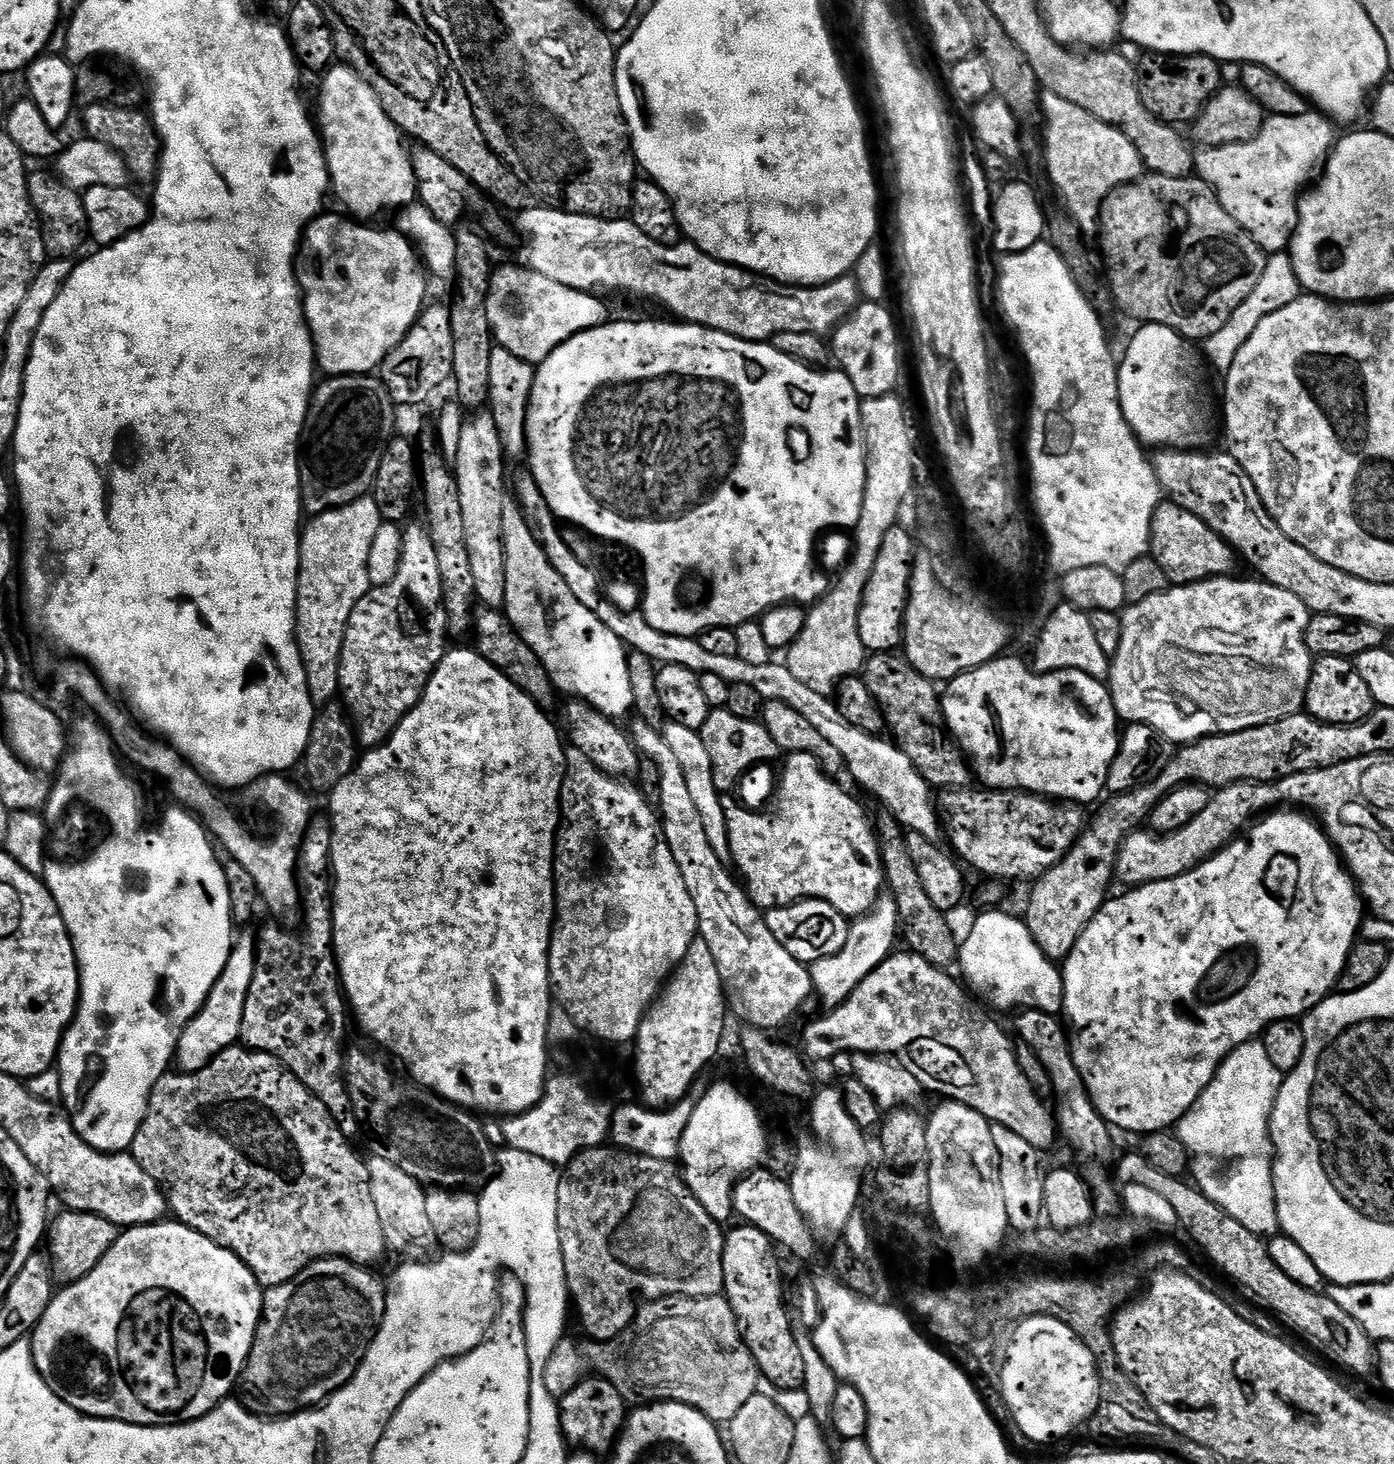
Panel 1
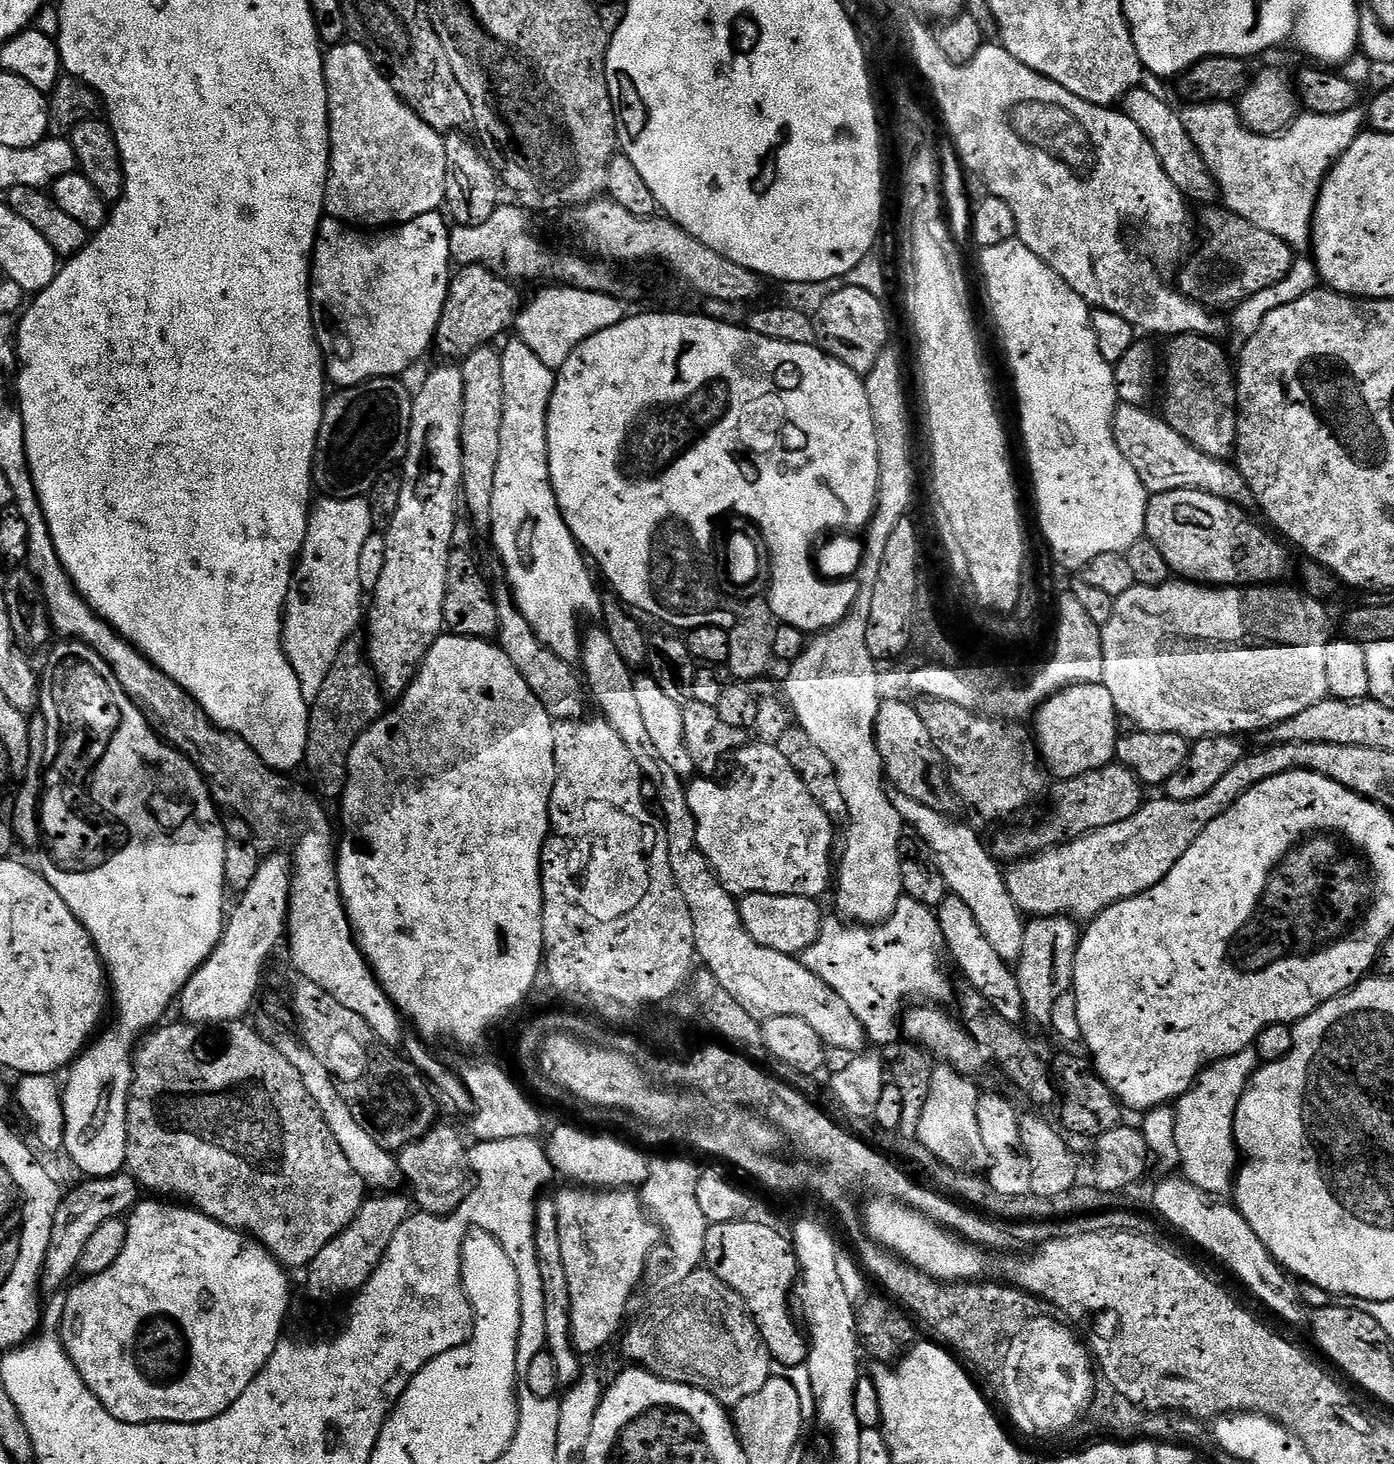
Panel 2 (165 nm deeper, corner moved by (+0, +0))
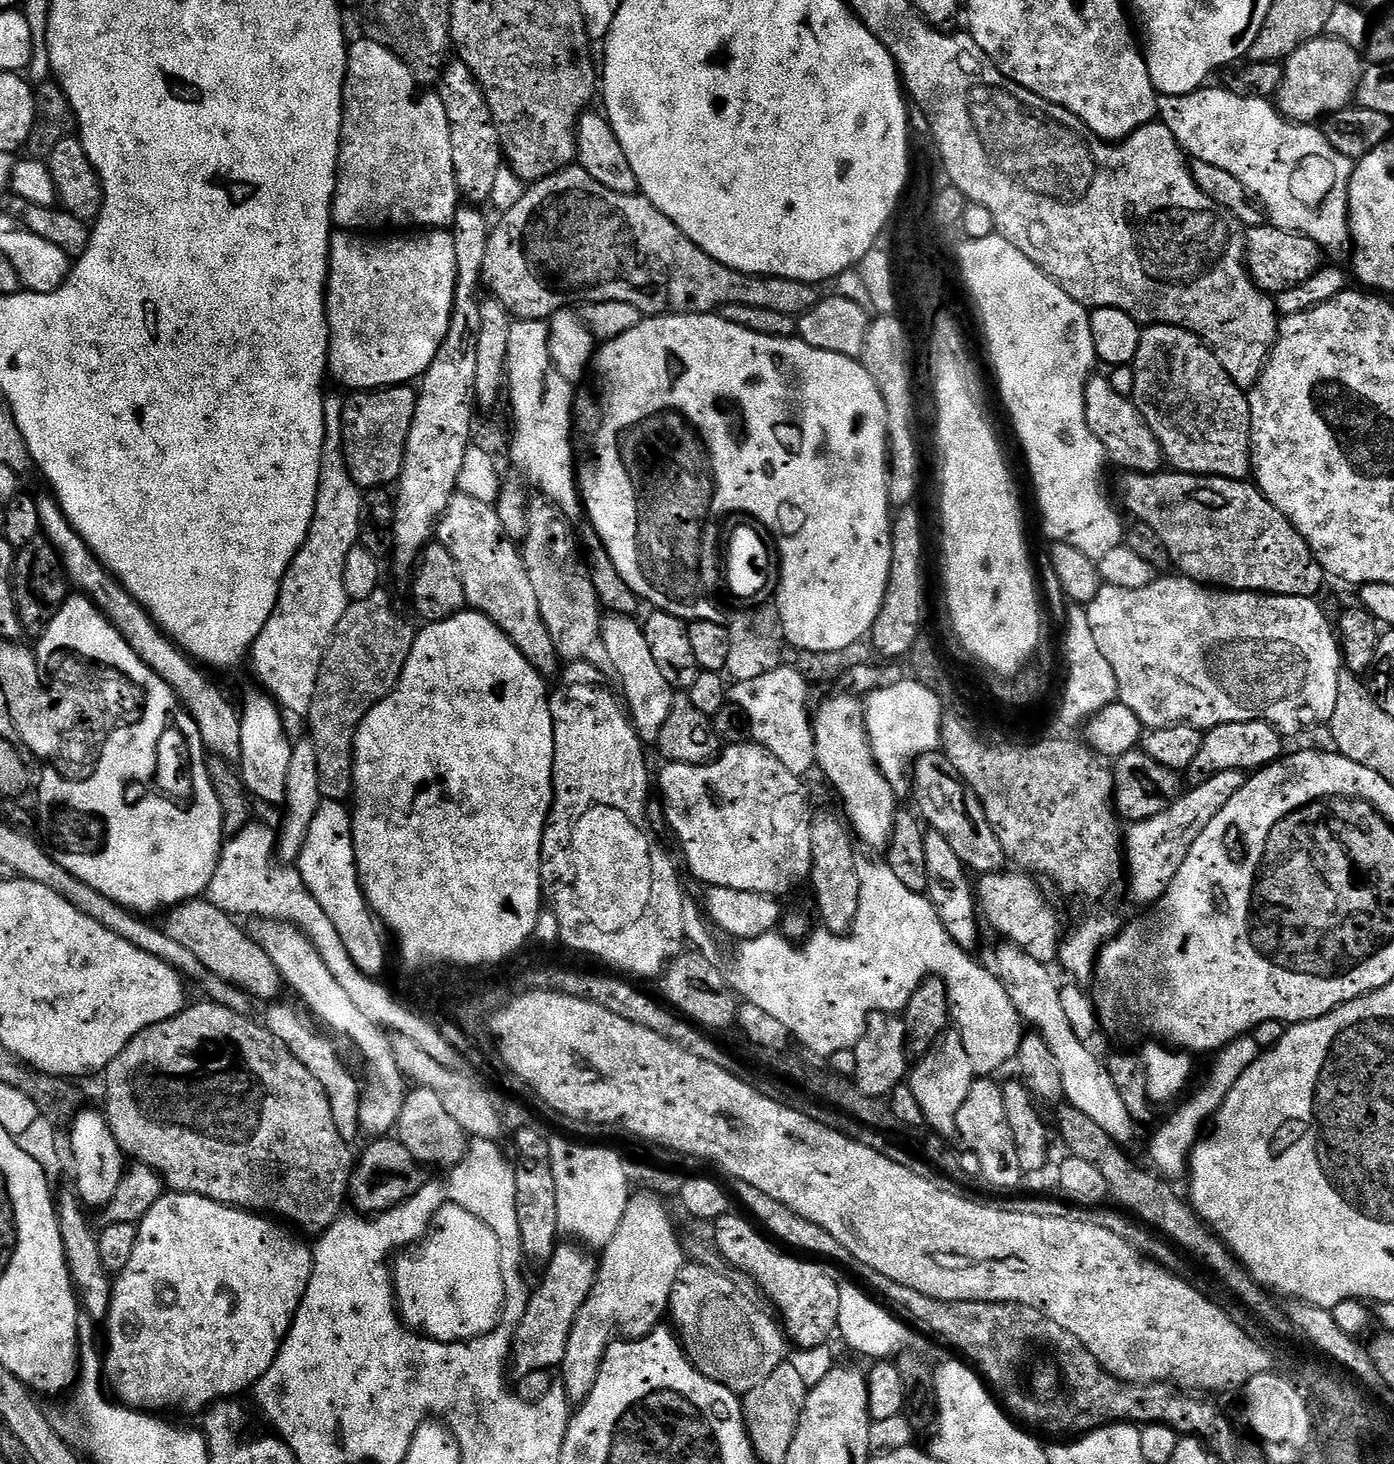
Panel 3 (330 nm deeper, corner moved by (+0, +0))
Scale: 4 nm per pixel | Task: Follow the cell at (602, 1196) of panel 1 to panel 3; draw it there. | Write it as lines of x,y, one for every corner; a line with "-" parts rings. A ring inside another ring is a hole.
576,1242
557,1243
556,1253
548,1259
540,1285
535,1285
529,1295
526,1314
512,1339
510,1368
517,1377
559,1369
578,1310
582,1310
596,1281
597,1267
597,1257
587,1247

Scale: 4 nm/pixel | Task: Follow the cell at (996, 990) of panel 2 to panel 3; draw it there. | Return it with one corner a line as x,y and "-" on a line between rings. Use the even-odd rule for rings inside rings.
931,830
925,831
925,833
923,833
922,839
926,856
928,901
934,906
942,926
946,926
946,934
950,934
950,938
954,938
954,942
965,950
975,949
975,944
980,940
982,920
978,915
978,896
974,891
974,880
971,880
973,877
966,865
958,858
958,854
954,854
950,842
946,842
946,838
942,838
942,834

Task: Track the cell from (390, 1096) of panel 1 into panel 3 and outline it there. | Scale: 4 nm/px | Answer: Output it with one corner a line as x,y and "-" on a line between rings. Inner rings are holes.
206,898
187,900
185,904
177,904
175,908
167,909
168,916
162,921
164,935
174,938
174,942
189,948
198,958
204,968
225,980
228,984
235,984
243,988
249,997
267,1002
276,1002
281,999
280,991
286,988
286,981
280,976
279,969
262,950
258,941
253,940
243,927
240,928
235,919
228,913
218,910

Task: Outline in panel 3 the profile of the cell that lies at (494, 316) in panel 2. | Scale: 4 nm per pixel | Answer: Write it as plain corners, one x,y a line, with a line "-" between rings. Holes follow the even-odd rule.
579,166
563,168
561,172
550,174
546,178
535,181
531,186
525,187
522,198
514,202
514,206
503,209
500,221
495,221
494,227
488,234
488,245
486,246
486,262
482,264
482,284
487,295
491,299
502,302
511,316
517,320
543,320
547,321
554,313
562,308
573,306
595,306
606,302
626,302
634,306
645,317
649,316
707,316
719,313
721,308
728,304
738,306
754,306
762,310
775,310
777,314
790,314
797,318
810,311
818,299
817,289
806,282
787,280
777,276
747,276
733,268
727,268
722,262
718,262
706,250
702,250
662,210
658,210
646,199
643,194
631,196
630,194
618,194
614,190
606,190
602,182
594,182
590,174

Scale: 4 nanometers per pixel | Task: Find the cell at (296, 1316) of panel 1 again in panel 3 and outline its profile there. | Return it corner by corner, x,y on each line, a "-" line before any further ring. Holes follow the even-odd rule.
376,1138
371,1141
372,1145
369,1146
368,1149
365,1150
364,1153
359,1153
358,1159
354,1164
354,1171
352,1173
352,1183
350,1185
350,1204
352,1204
357,1213
360,1214
379,1214
382,1212
389,1212
394,1206
398,1206
402,1202
406,1202
409,1200
411,1196
414,1194
418,1194
418,1190
422,1190
422,1186
424,1184
429,1183
430,1175
428,1176
429,1169
425,1167
425,1165
421,1164
419,1160
414,1158
414,1154
410,1154
410,1150
406,1150
406,1146
402,1146
402,1142
395,1138

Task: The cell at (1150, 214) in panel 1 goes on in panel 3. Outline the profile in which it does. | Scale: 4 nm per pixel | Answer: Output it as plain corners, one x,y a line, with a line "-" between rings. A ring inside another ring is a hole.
1265,222
1259,228
1249,228
1246,232
1246,263
1248,274
1261,292
1279,294
1294,286
1302,286
1325,263
1326,253
1310,238
1287,232

